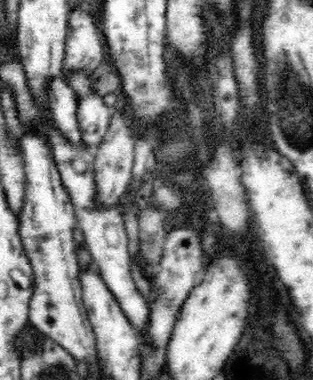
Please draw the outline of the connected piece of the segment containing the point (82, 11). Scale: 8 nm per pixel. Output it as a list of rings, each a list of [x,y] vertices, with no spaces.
[[[74,7],[69,14],[68,30],[65,38],[65,57],[63,68],[69,67],[80,70],[89,70],[102,62],[103,36],[88,13],[87,7]]]

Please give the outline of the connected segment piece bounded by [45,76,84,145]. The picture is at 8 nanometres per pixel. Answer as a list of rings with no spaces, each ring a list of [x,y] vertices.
[[[49,76],[48,79],[45,79],[45,94],[49,109],[48,114],[55,121],[55,125],[72,143],[84,145],[80,129],[77,126],[76,93],[61,77]]]

